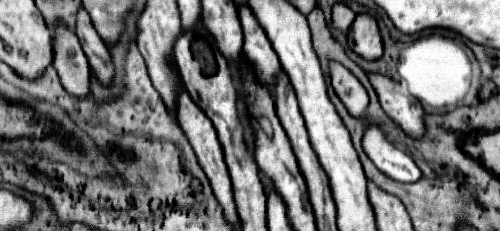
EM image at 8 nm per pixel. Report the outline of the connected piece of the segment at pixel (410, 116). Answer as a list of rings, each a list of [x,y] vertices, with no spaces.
[[[369,74],[369,80],[379,96],[379,102],[387,116],[407,132],[407,136],[421,140],[427,132],[425,110],[417,98],[401,92],[401,84],[379,74]]]

